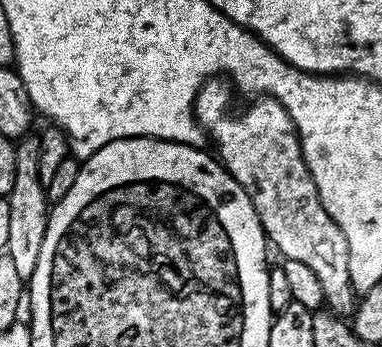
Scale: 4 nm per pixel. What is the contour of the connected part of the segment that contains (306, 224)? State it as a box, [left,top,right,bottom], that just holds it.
[194,80,358,315]

